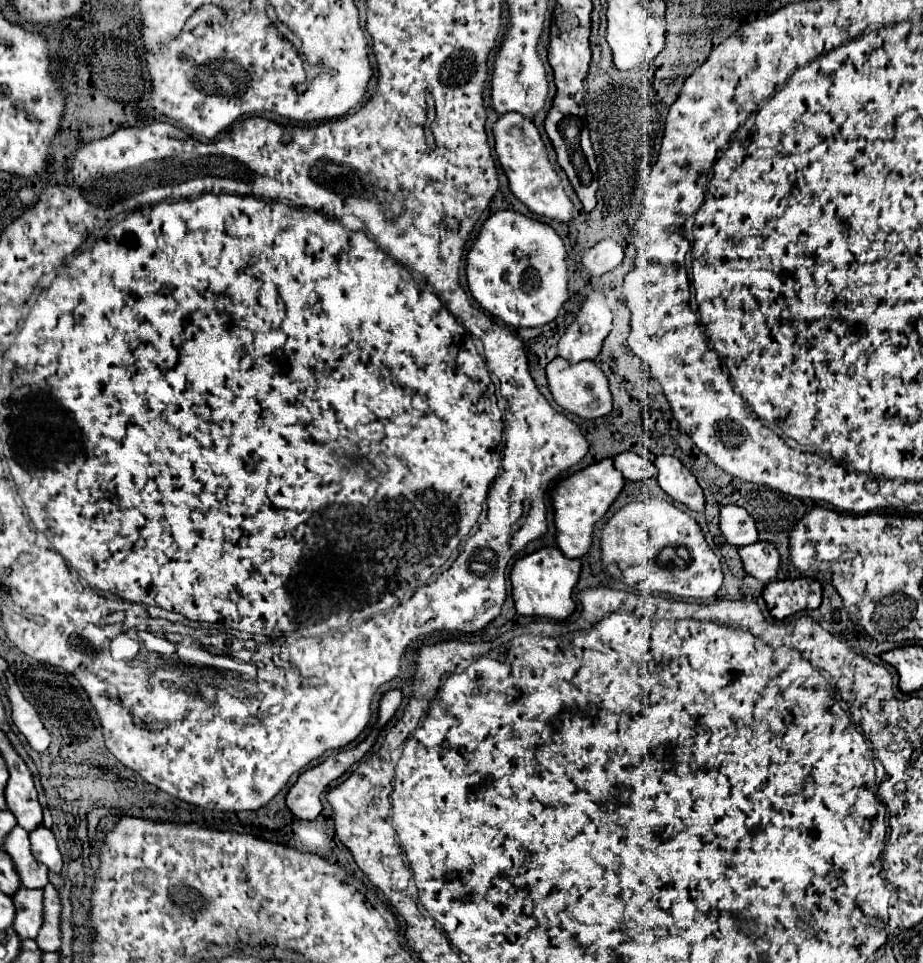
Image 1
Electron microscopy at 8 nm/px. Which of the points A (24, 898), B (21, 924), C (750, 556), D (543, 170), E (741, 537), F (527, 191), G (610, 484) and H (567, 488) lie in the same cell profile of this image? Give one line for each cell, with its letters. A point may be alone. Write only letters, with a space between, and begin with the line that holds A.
A B
C
D F
E
G H

